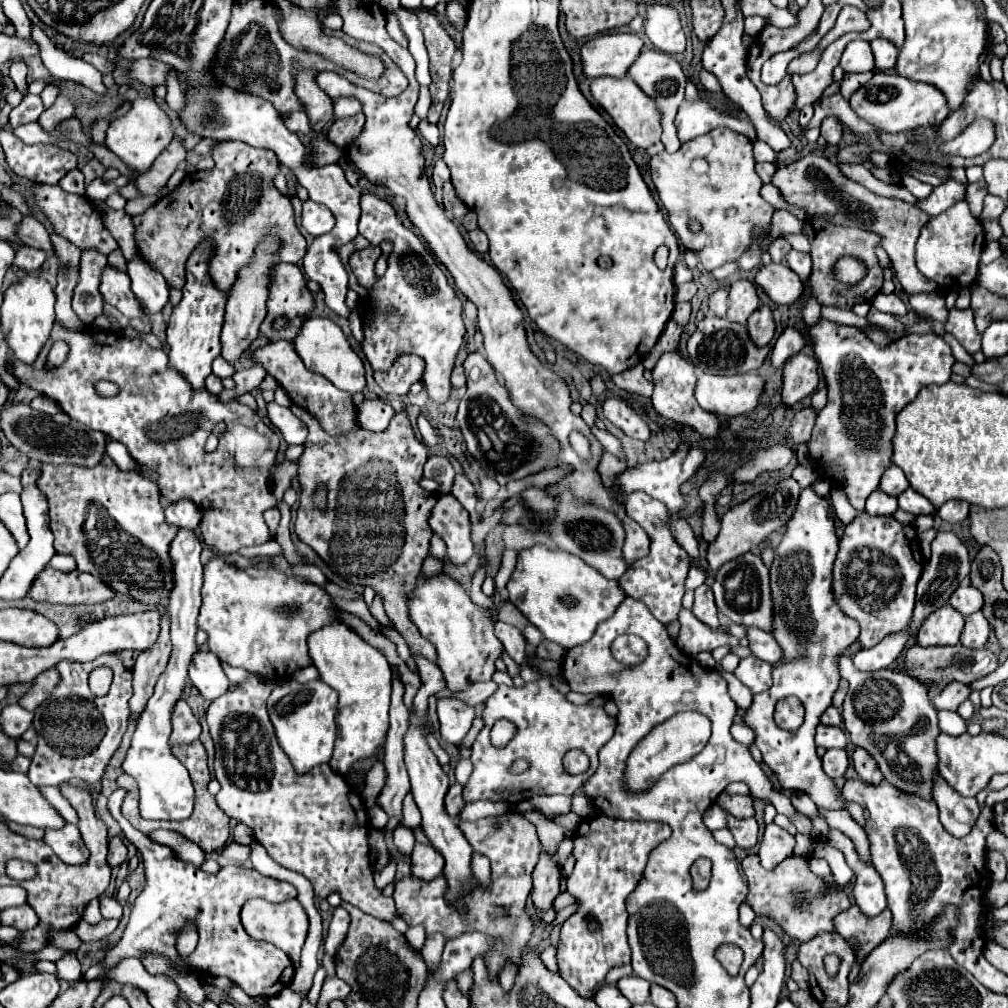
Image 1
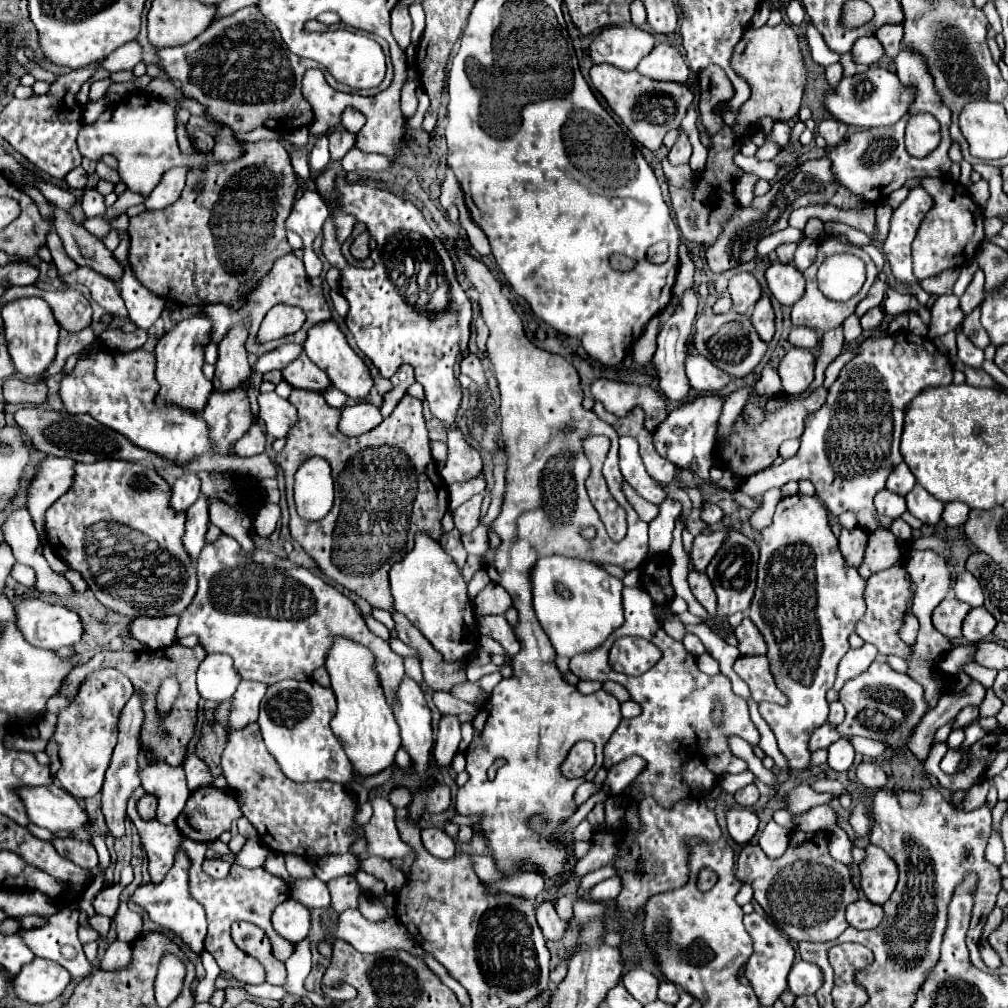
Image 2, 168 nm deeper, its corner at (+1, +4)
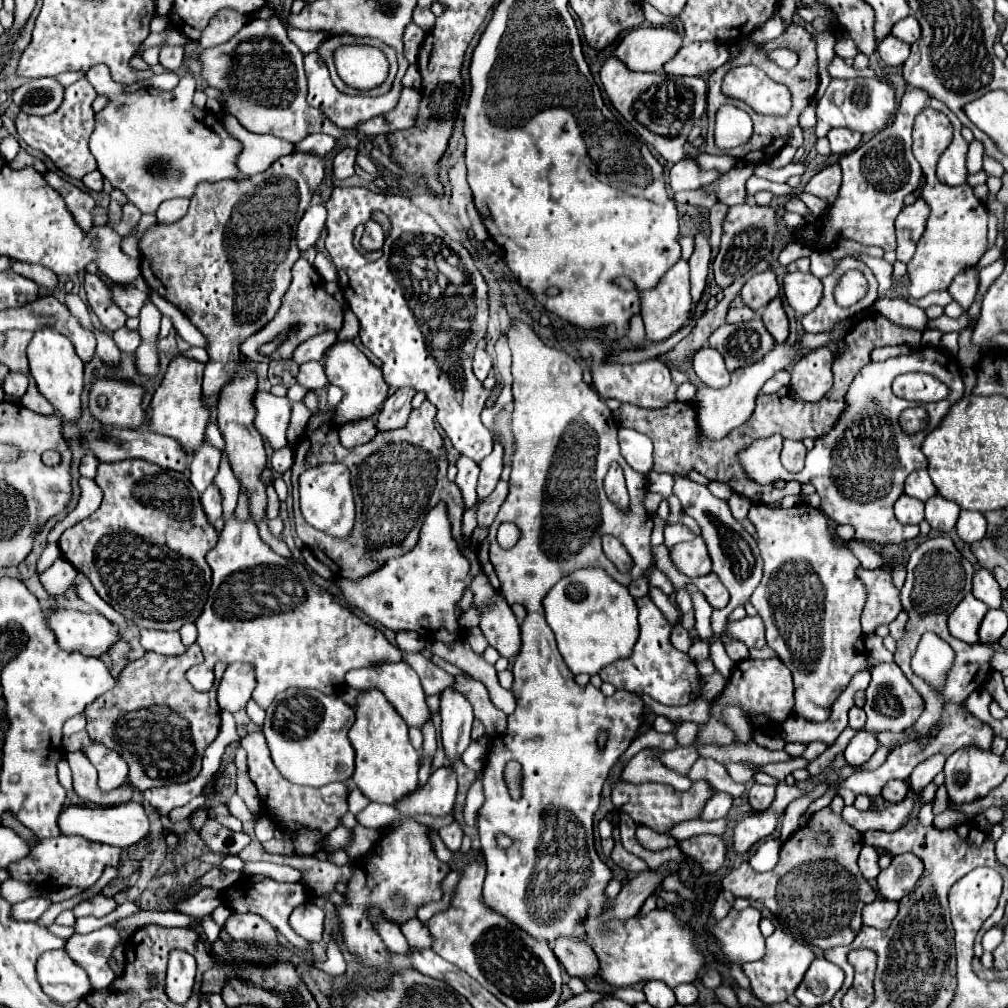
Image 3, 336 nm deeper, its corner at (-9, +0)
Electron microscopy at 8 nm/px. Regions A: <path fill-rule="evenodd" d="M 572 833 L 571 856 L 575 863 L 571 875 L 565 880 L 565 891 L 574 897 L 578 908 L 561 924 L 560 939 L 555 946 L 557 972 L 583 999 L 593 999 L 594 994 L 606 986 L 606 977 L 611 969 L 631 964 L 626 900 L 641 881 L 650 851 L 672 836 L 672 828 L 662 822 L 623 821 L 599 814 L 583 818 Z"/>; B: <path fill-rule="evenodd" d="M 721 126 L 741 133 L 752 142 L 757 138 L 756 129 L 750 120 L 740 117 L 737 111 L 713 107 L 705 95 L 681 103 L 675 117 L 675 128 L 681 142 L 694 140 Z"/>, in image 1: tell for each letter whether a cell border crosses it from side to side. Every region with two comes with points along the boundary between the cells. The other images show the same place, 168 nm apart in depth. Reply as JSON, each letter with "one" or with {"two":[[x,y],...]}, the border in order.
{"A":"one","B":"one"}

